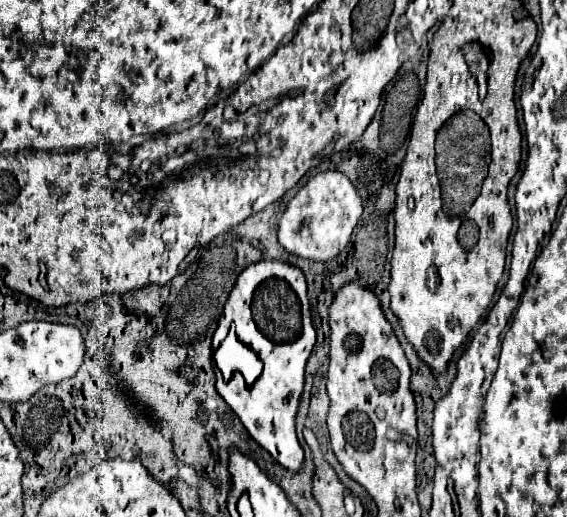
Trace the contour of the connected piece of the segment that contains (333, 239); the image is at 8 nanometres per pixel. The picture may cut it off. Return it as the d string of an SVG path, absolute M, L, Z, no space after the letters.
M321 172L313 176L287 204L279 222L279 244L289 252L305 260L329 262L339 252L343 252L349 242L357 222L363 216L363 200L355 186L341 172Z

